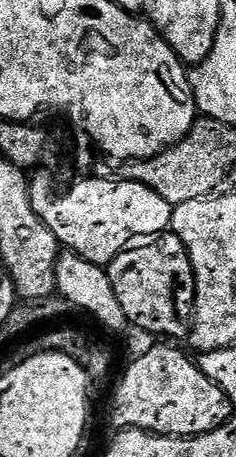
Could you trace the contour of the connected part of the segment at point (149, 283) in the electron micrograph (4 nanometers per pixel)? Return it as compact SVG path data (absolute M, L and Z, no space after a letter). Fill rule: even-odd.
M172 233L130 245L107 264L109 280L130 324L153 335L184 336L191 326L197 286L183 241Z

